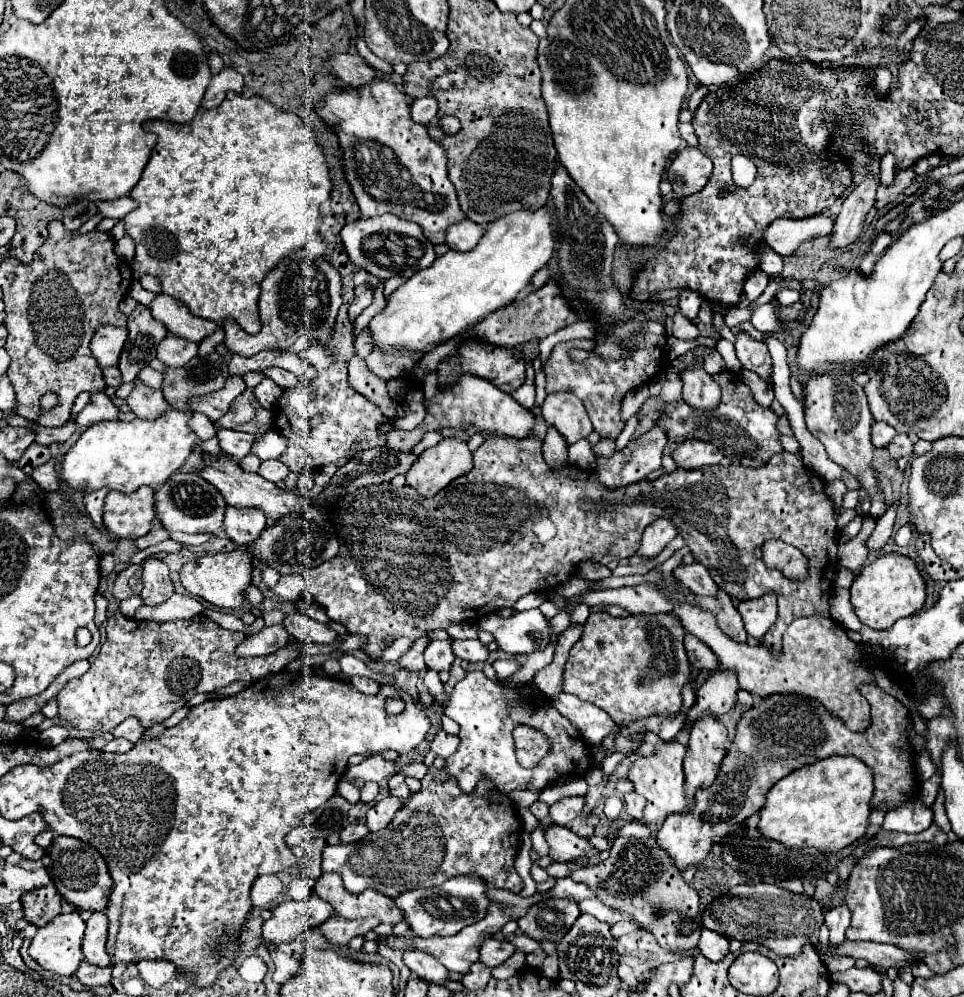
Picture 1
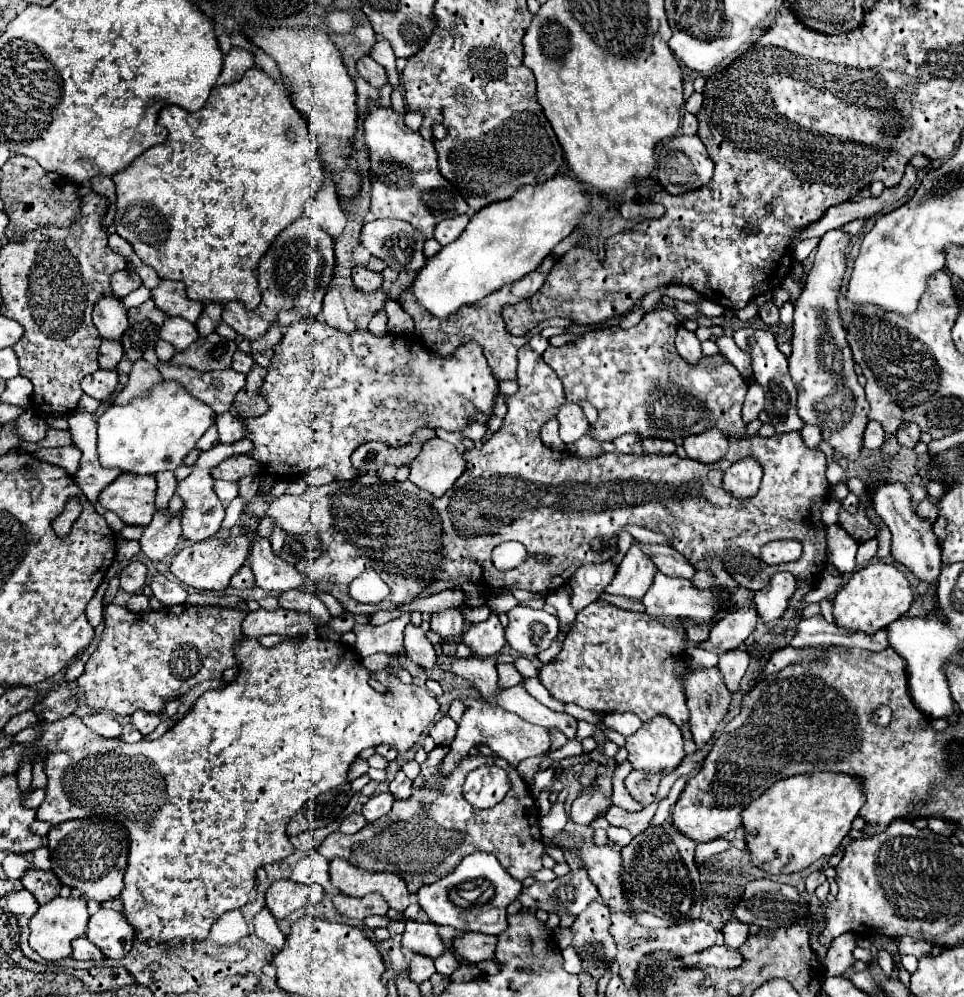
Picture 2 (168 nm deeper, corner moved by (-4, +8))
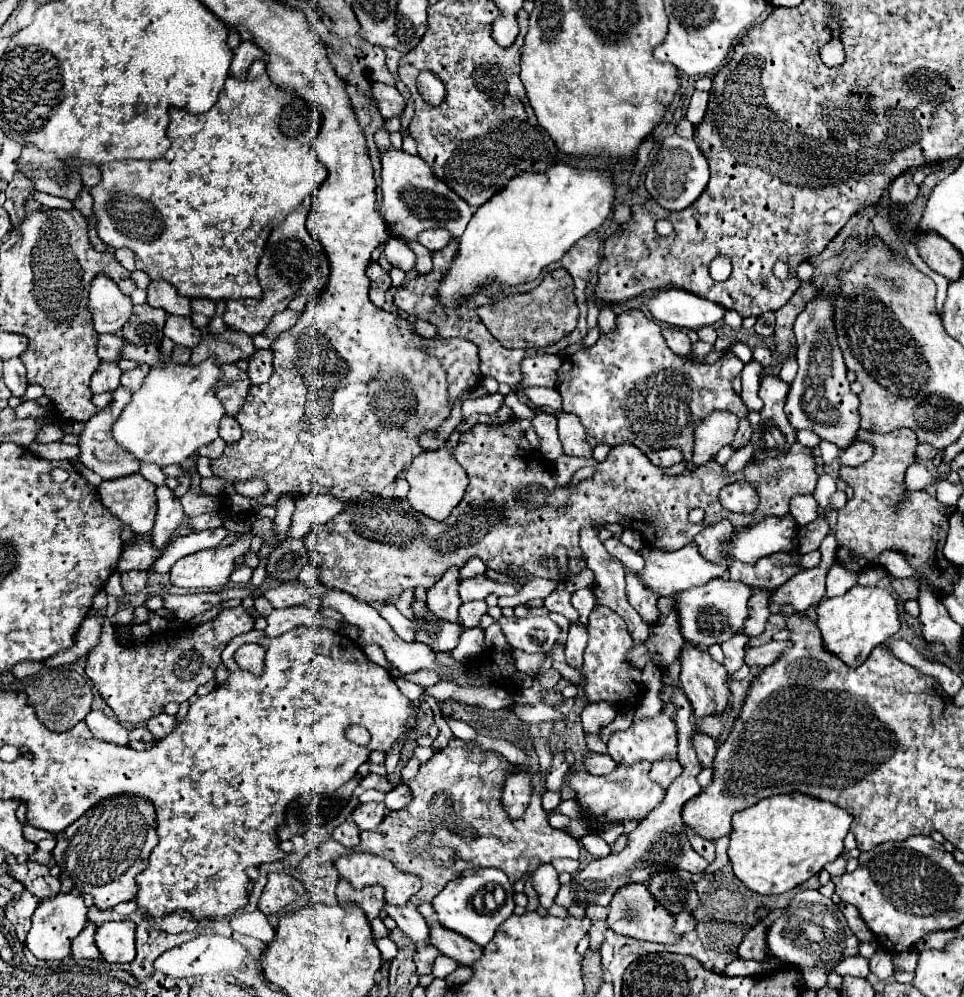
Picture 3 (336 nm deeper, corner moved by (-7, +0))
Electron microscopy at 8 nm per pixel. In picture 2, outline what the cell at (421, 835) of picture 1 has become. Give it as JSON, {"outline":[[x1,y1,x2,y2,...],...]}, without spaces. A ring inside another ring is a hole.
{"outline":[[436,746,428,754,428,760,422,764,422,772,414,780,412,796,406,800,396,800,386,818,366,824,352,836,334,832,315,848,317,852,326,856,328,862,334,858,344,858,364,872,396,874,406,880,412,894,416,894,420,886,434,884,444,874,452,872,464,856,478,850,492,852,502,868,520,882,534,876,534,872,542,868,540,858,544,854,544,844,538,826,538,806,528,784,514,768,506,766,504,770,512,780,512,788,508,790,506,798,494,808,478,810,464,800,464,780,471,770,495,764,495,757,469,755,450,776,444,778,438,774,438,764,444,754,448,754,448,746]]}

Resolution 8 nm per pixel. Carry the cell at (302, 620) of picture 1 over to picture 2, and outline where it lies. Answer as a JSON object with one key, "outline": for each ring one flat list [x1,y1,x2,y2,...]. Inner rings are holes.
{"outline":[[288,590,278,600,280,600,280,606,286,608,286,610,310,614,318,626,326,626,332,620,326,606,314,594,308,594,308,592,302,592,302,590]]}

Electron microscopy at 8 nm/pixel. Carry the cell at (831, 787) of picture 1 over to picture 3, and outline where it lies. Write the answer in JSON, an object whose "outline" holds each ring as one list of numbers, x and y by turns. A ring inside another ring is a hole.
{"outline":[[793,792,771,796,751,808,735,812,731,826,727,854,735,876,761,896,779,896,819,874,827,862,833,862,843,852,851,816,831,802]]}

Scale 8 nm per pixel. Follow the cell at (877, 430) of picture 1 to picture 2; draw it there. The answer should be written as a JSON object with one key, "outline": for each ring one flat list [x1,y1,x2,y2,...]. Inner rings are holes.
{"outline":[[870,420,868,426,866,426,866,432,864,432,864,446,866,448,880,448,886,440,886,432,882,428,880,422,876,420]]}

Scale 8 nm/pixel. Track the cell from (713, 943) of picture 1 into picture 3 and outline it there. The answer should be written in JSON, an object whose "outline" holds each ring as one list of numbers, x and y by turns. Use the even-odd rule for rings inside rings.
{"outline":[[759,922,755,928,749,930,747,938,739,946,739,956,745,960,755,960,755,962,763,962,771,958,769,948,767,948,767,924,765,922]]}

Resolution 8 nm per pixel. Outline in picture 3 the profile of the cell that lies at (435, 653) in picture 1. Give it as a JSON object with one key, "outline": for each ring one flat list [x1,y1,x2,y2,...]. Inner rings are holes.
{"outline":[[449,568,429,590,427,590,427,608,441,620,457,622,457,610,461,606,459,600,459,568]]}

